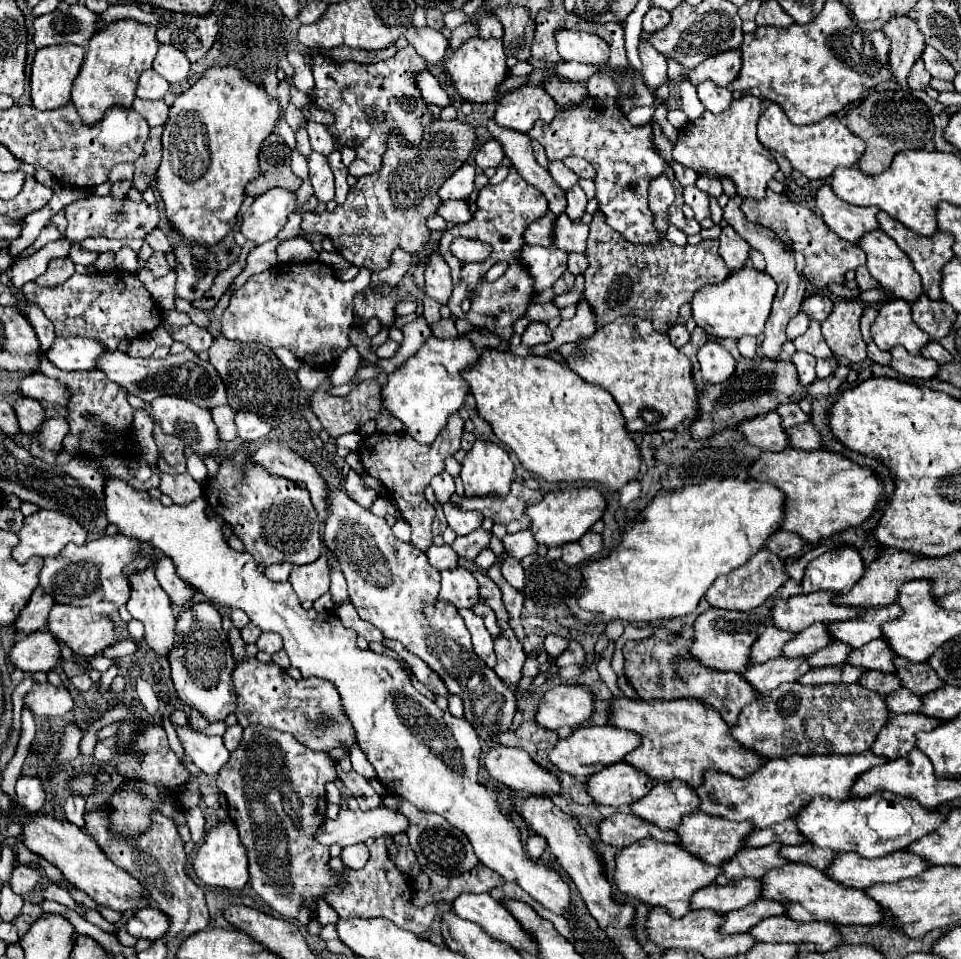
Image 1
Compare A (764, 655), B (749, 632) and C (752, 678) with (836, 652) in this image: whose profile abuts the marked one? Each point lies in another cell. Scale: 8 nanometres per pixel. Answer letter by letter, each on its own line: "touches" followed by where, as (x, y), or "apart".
A: apart
B: apart
C: touches (807, 664)

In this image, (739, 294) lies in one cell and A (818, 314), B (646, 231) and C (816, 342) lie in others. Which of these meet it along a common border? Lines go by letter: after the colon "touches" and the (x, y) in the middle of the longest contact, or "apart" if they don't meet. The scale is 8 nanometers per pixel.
A: apart
B: apart
C: apart

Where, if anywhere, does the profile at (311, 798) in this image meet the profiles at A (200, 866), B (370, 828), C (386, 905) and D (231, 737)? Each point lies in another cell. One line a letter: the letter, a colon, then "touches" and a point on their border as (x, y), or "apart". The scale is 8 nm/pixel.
A: touches (245, 849)
B: touches (318, 841)
C: touches (339, 875)
D: touches (239, 742)

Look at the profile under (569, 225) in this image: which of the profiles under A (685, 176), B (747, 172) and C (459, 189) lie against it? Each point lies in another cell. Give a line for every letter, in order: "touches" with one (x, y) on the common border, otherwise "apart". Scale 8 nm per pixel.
A: apart
B: apart
C: apart

